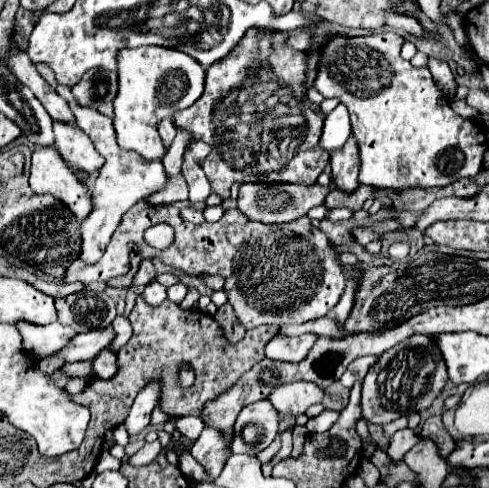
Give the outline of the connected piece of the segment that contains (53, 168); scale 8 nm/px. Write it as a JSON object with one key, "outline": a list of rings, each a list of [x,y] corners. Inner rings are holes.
{"outline":[[[53,147],[33,151],[29,185],[35,193],[49,193],[59,199],[79,223],[83,223],[91,213],[93,205],[87,189],[67,169]]]}

